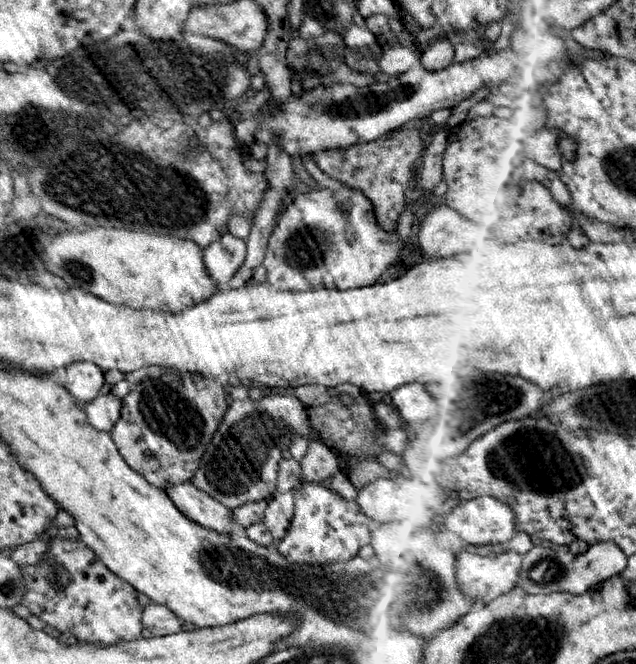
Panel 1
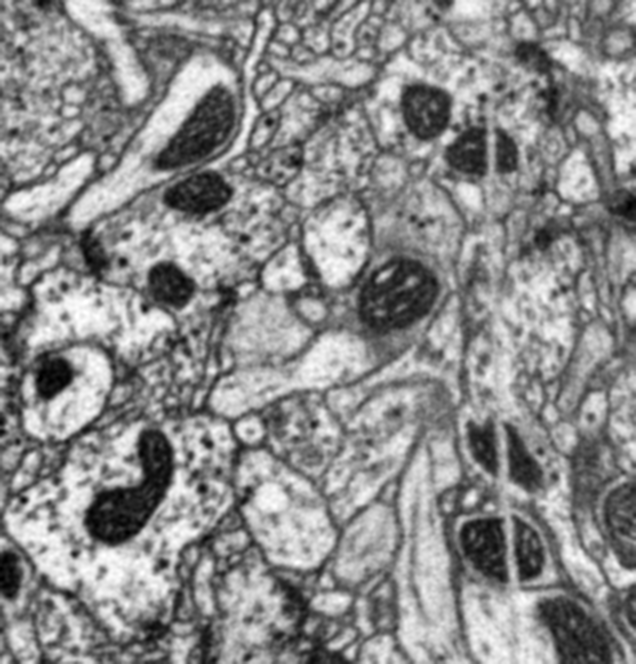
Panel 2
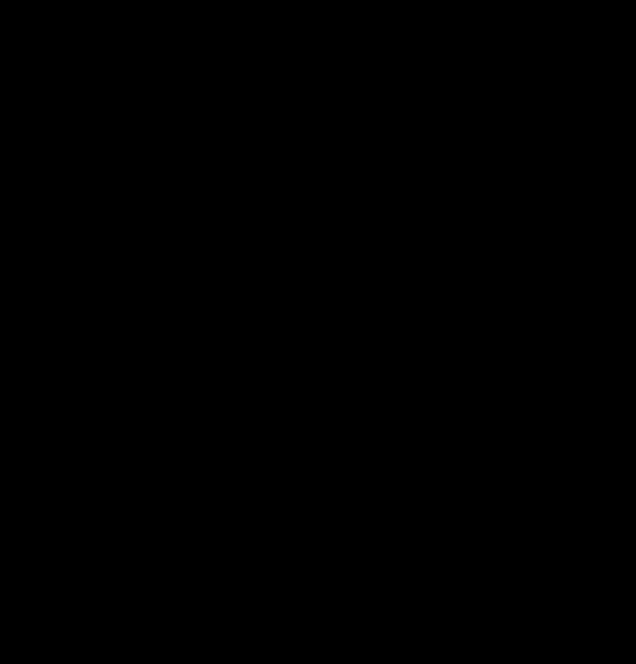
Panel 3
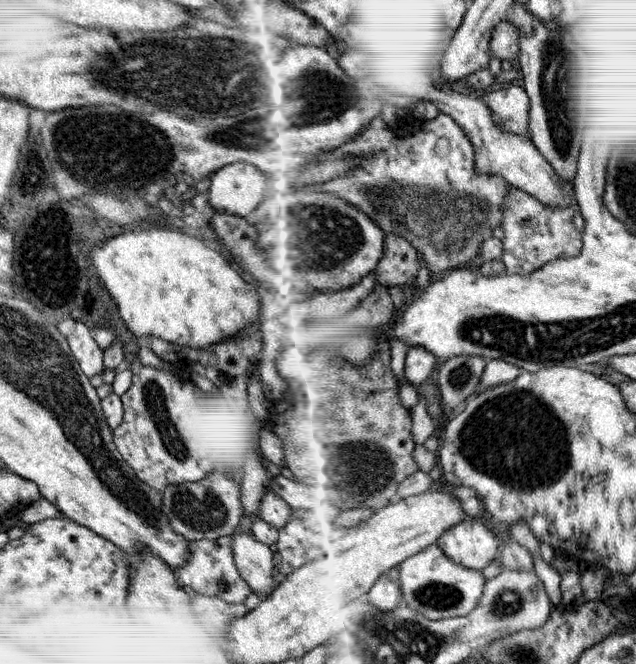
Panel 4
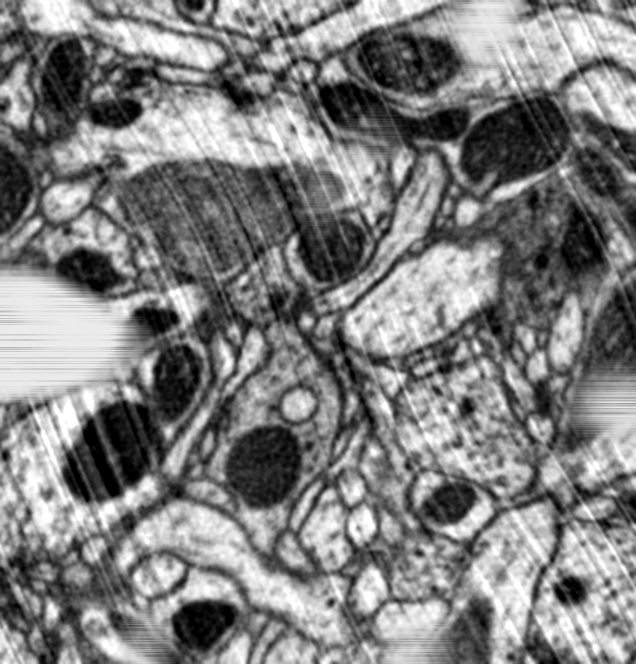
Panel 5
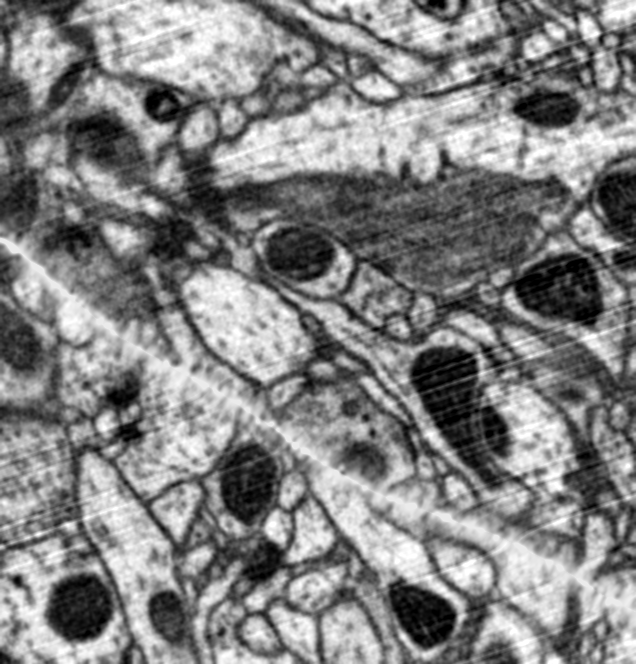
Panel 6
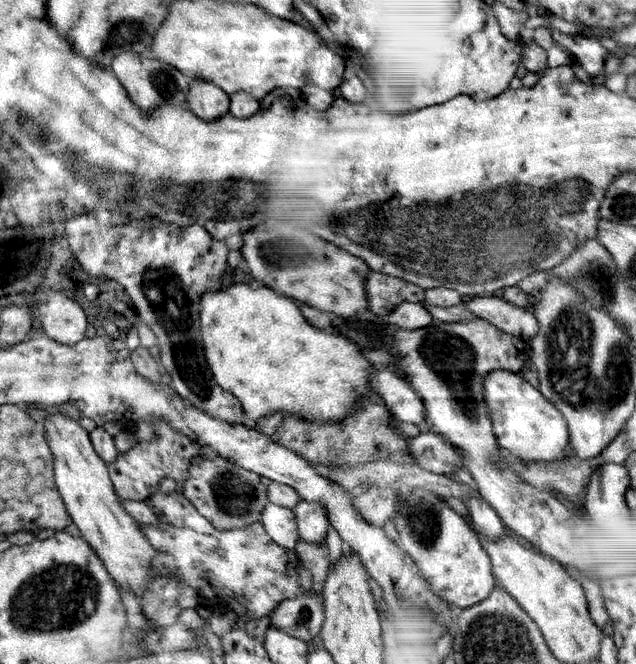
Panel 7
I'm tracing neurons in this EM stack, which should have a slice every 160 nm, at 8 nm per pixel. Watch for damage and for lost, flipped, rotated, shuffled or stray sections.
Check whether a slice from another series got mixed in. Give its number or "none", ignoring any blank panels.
2

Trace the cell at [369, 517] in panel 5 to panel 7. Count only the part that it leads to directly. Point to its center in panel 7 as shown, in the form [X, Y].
[280, 522]

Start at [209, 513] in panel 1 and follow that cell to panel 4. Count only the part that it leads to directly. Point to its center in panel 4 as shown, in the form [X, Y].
[255, 562]

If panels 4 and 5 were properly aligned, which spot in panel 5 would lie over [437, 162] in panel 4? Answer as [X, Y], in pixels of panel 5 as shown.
[215, 150]

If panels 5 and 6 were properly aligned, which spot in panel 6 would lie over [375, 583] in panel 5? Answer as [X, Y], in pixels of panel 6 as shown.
[260, 588]

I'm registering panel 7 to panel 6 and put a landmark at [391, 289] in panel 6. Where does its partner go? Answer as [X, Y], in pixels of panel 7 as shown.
[409, 291]

